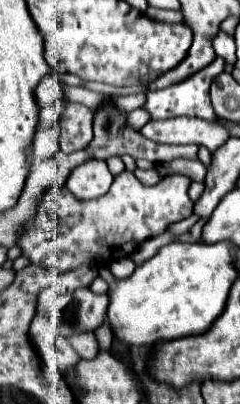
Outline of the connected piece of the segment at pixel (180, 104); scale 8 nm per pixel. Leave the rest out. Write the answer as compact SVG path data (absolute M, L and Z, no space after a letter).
M216 57L210 65L200 69L198 73L190 75L186 81L180 81L176 85L160 89L160 91L148 91L146 103L142 105L142 109L148 111L152 121L154 119L170 119L170 117L178 117L178 115L198 117L198 119L204 119L204 121L214 121L216 113L214 113L212 103L210 103L210 85L212 85L212 79L216 75L220 75L222 71L224 71L224 61L222 61L222 57Z

